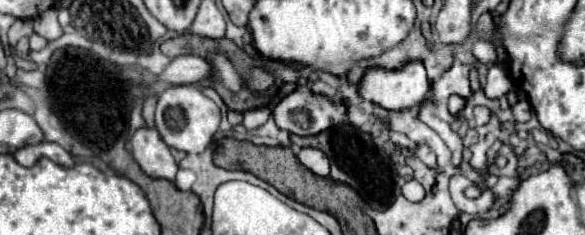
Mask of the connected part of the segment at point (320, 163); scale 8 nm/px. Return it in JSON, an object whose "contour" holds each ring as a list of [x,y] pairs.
{"contour":[[[307,147],[307,149],[301,149],[301,153],[297,157],[315,175],[319,175],[319,177],[327,177],[329,175],[329,159],[323,155],[323,151]]]}

